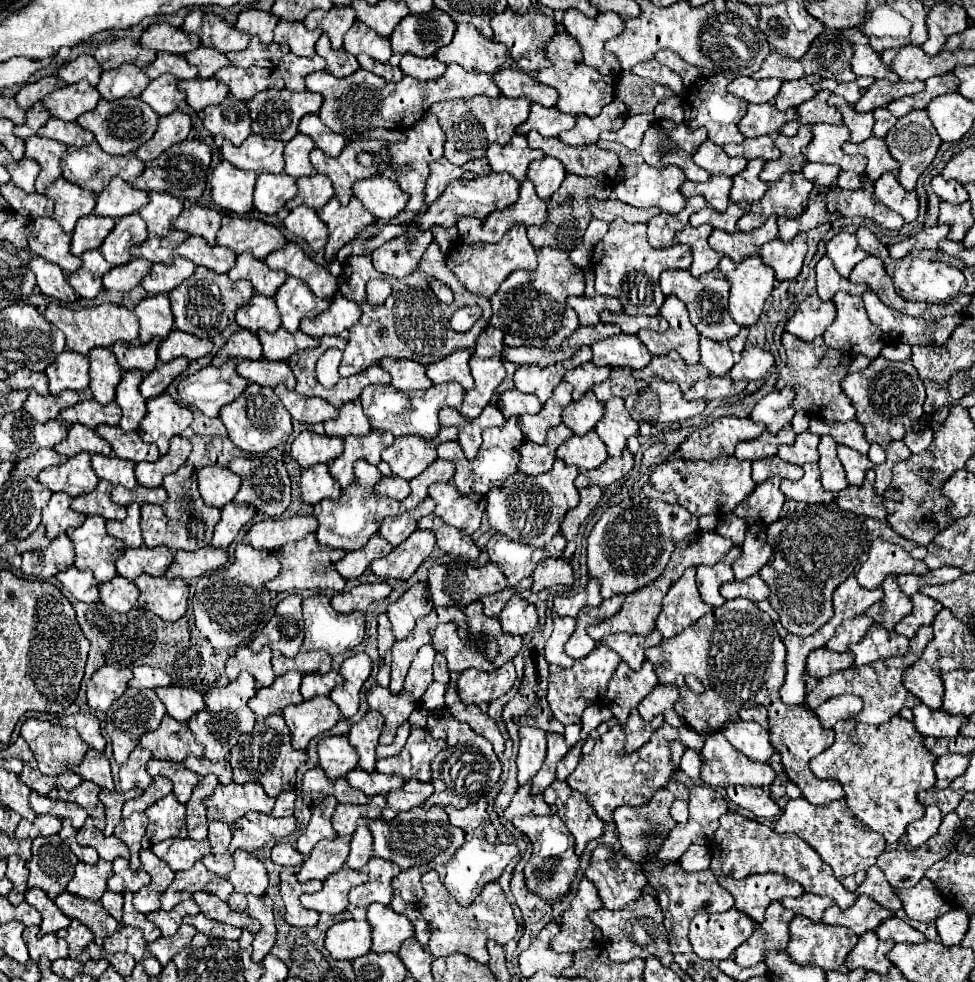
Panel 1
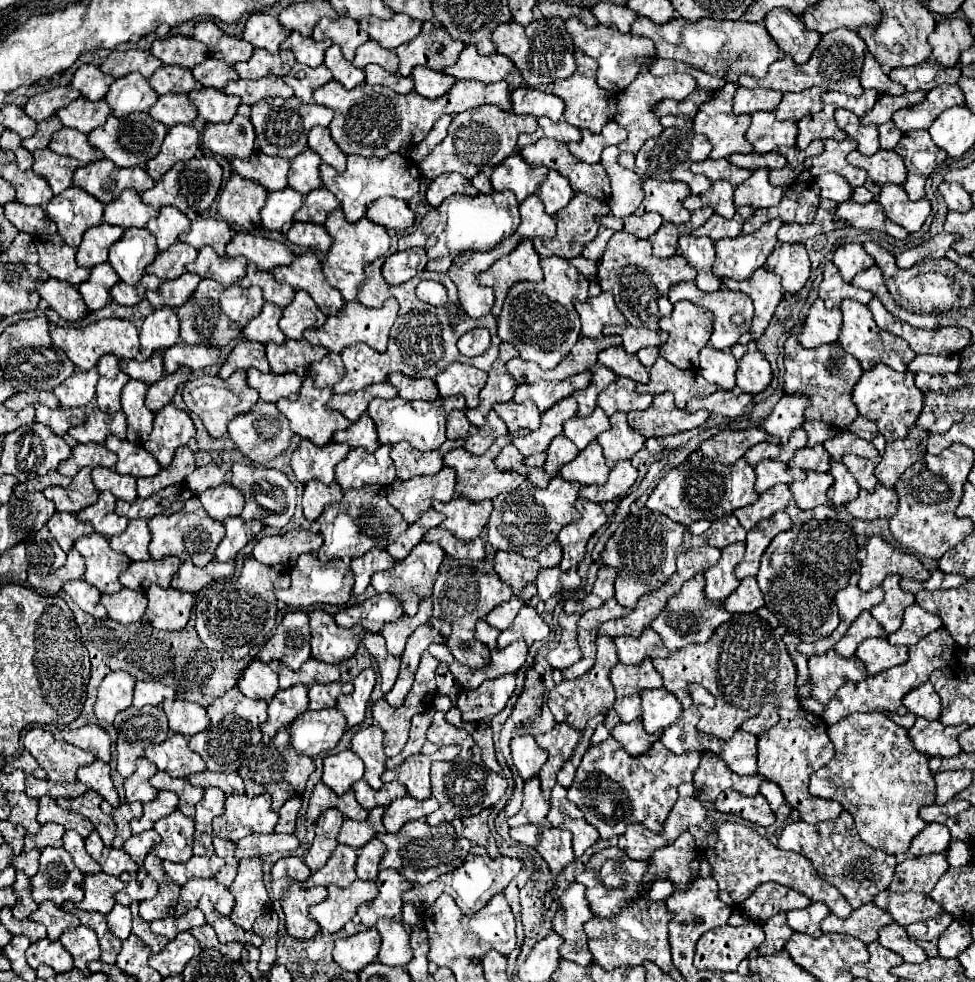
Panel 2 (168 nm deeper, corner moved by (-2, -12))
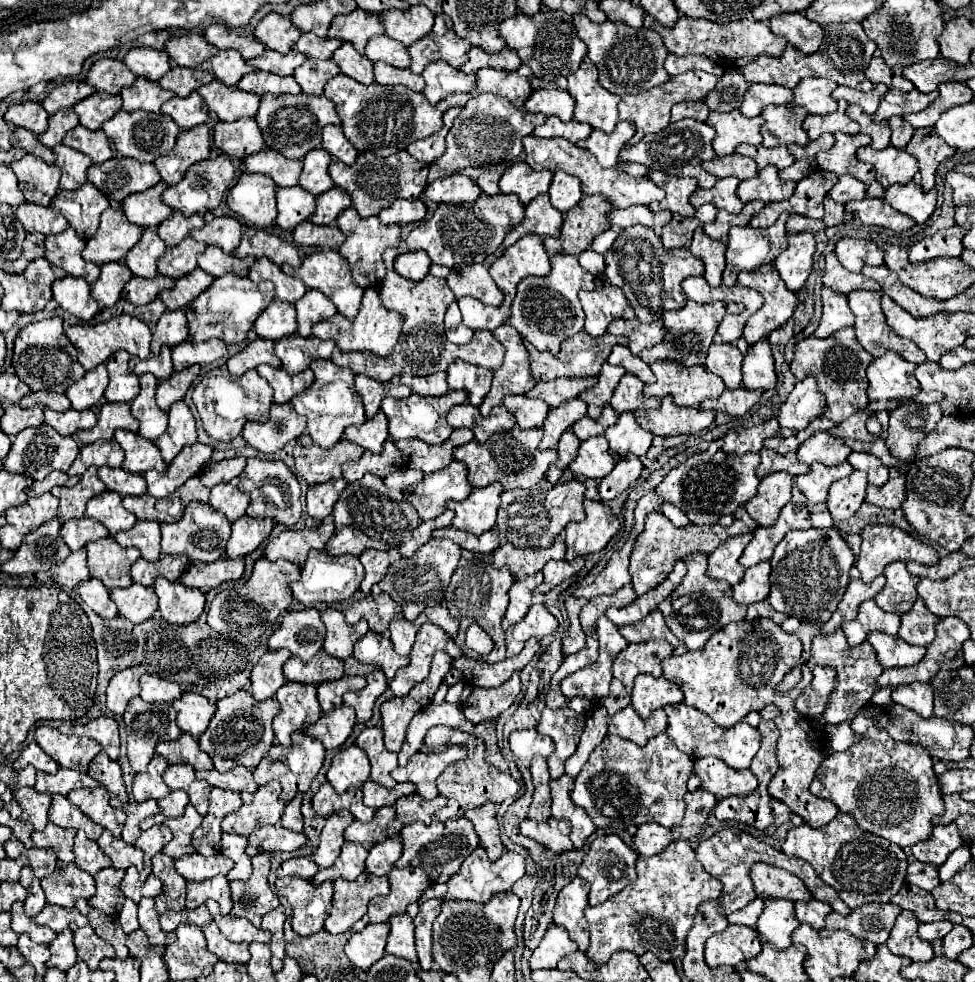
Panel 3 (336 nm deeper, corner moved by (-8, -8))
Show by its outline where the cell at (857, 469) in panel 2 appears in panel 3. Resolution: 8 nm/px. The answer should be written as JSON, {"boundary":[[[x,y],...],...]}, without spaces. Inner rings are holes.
{"boundary":[[[851,452],[849,456],[849,464],[855,468],[855,470],[863,470],[867,472],[867,480],[869,484],[875,484],[875,486],[883,486],[887,480],[889,480],[889,468],[881,464],[879,458],[871,456],[871,454],[861,454],[861,452]]]}

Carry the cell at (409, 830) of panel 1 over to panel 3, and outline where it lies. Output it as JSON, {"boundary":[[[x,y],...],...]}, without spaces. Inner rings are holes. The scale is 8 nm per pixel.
{"boundary":[[[459,818],[455,822],[433,822],[429,826],[415,822],[403,828],[399,836],[403,842],[403,854],[395,866],[421,866],[429,874],[431,882],[447,882],[453,874],[459,872],[465,856],[479,846],[479,838],[473,830],[473,824],[467,818]]]}

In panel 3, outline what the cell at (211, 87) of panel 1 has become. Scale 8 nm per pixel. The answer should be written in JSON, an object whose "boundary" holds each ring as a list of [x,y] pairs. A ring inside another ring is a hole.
{"boundary":[[[213,80],[199,88],[199,94],[205,98],[205,104],[219,120],[233,122],[243,116],[255,116],[259,108],[259,96],[243,92],[237,86],[225,86],[221,80]]]}

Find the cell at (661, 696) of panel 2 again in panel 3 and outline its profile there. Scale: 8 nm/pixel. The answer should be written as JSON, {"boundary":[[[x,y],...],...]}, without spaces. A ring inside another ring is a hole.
{"boundary":[[[637,676],[633,686],[633,708],[639,718],[647,720],[657,708],[665,708],[669,704],[683,702],[683,694],[677,684],[665,680],[665,678],[653,678],[653,676]]]}

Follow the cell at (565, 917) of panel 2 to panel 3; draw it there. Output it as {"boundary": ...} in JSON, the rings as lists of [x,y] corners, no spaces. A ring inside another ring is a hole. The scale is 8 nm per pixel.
{"boundary":[[[575,876],[559,892],[555,914],[553,914],[553,922],[557,926],[567,928],[571,940],[577,942],[581,952],[587,952],[587,948],[589,948],[589,924],[583,916],[585,908],[589,906],[587,894],[589,894],[589,884],[583,878]]]}

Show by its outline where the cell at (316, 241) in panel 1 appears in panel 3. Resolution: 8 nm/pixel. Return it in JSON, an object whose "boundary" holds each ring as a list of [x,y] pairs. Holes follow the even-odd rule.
{"boundary":[[[305,220],[293,230],[293,240],[297,246],[315,246],[315,248],[337,250],[339,244],[345,240],[345,236],[335,224],[317,226],[317,224]]]}

